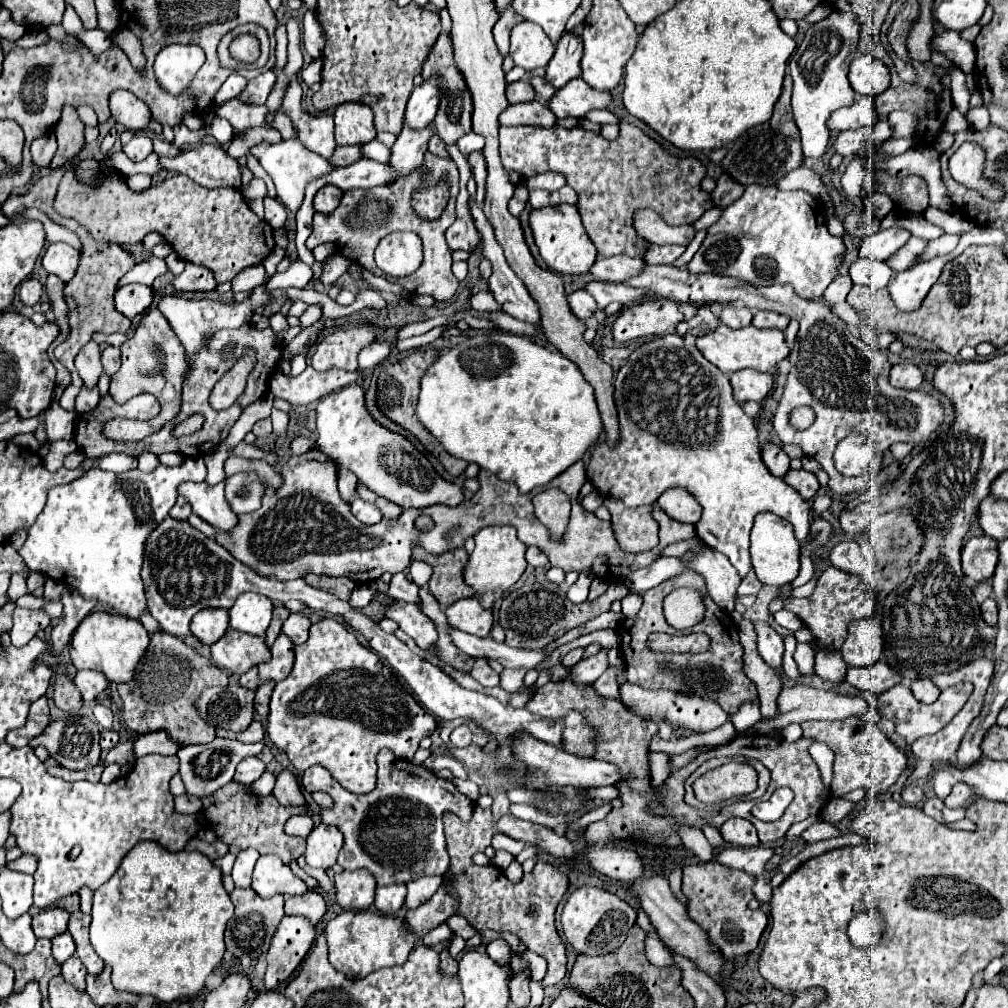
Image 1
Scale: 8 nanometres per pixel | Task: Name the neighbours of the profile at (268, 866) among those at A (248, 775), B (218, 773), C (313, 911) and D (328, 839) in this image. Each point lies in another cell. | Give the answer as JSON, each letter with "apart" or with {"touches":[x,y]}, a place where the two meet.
{"A":"apart","B":"apart","C":{"touches":[298,894]},"D":"apart"}

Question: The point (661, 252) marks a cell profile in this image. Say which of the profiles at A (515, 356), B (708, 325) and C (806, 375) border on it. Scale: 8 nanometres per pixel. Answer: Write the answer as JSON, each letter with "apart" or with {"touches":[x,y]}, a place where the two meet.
{"A":"apart","B":"apart","C":{"touches":[658,264]}}

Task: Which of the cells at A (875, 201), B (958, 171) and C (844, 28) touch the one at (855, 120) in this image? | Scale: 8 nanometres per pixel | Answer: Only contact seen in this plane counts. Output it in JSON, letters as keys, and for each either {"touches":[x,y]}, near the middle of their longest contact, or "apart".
{"A":"apart","B":"apart","C":{"touches":[836,110]}}

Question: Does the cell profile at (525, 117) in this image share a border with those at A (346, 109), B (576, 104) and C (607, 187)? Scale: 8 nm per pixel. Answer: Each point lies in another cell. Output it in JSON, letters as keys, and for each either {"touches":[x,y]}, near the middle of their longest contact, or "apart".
{"A":"apart","B":{"touches":[551,111]},"C":{"touches":[528,124]}}

